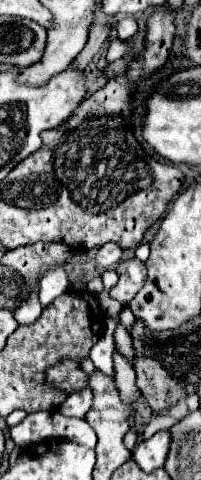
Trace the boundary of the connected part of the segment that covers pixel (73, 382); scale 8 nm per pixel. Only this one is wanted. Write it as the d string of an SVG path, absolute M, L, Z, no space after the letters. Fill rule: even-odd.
M65 359L65 361L59 361L55 365L51 365L47 371L45 371L45 381L71 395L71 393L77 393L77 391L83 391L87 387L87 373L81 369L81 365L77 361L71 361L71 359Z

